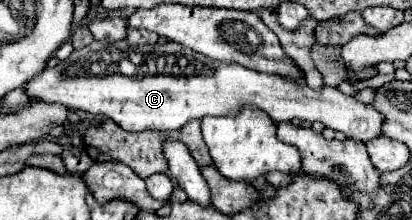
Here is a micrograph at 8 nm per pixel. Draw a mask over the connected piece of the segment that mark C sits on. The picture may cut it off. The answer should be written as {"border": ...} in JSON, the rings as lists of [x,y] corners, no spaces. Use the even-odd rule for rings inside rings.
{"border":[[[91,42],[81,50],[73,50],[73,54],[67,60],[57,62],[57,66],[45,68],[41,76],[25,86],[25,94],[31,100],[107,116],[127,132],[179,130],[189,120],[239,114],[245,106],[259,108],[273,122],[289,122],[293,118],[299,118],[301,122],[321,122],[359,142],[379,136],[383,124],[383,116],[373,110],[373,106],[361,104],[353,96],[343,96],[337,88],[325,86],[321,92],[315,92],[309,86],[297,88],[281,76],[253,72],[239,64],[217,64],[191,48],[181,48],[173,42],[143,46]],[[133,54],[139,54],[139,64],[135,64],[135,70],[127,72],[123,70],[123,64],[129,62]]]}

